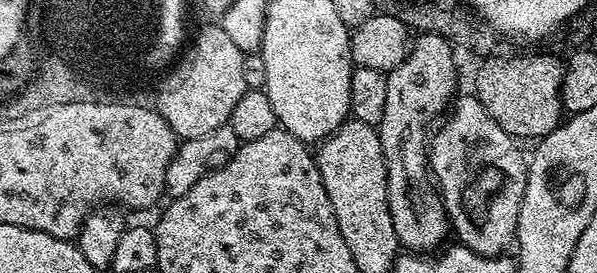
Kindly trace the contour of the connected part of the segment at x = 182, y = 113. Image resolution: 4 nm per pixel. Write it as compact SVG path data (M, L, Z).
M220 24L203 26L193 46L187 49L180 54L179 60L168 70L167 75L162 76L159 99L155 103L157 114L169 124L179 139L207 135L220 125L227 125L235 103L243 99L247 88L246 54L235 47L231 39L227 39L227 31L223 31Z

